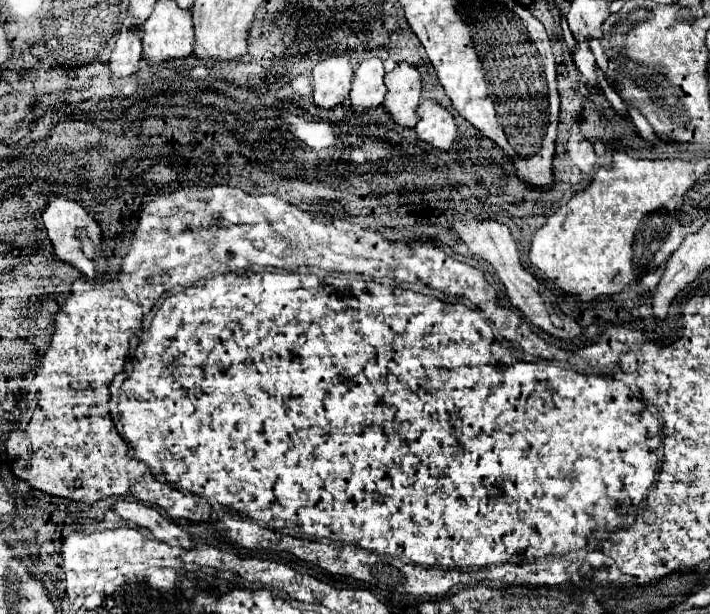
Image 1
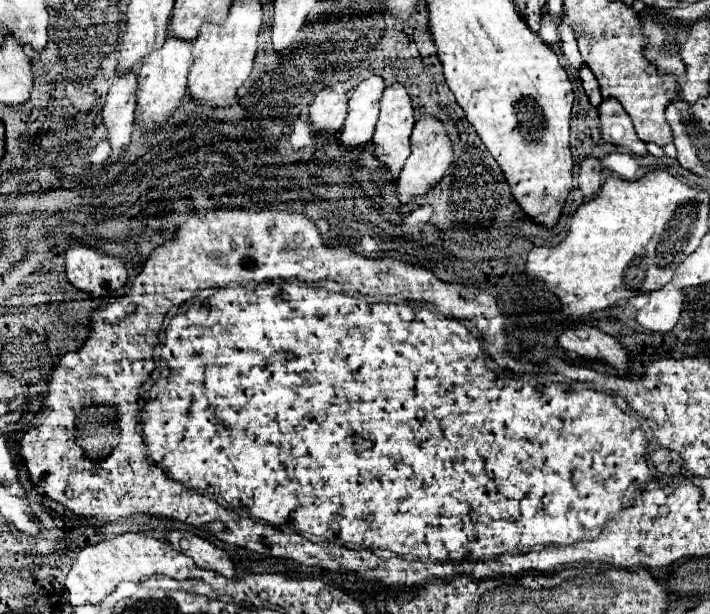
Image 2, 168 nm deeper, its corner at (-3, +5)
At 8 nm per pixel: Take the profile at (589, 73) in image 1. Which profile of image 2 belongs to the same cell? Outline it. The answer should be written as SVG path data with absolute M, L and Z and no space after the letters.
M612 98L604 100L598 110L598 116L600 116L600 134L602 134L604 142L622 146L628 152L638 154L638 156L648 154L646 144L638 138L630 118L622 110L622 106L616 104L616 100L612 100Z

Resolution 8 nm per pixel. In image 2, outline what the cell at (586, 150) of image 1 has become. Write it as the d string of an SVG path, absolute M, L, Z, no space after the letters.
M586 158L578 172L578 188L582 190L584 198L592 198L602 188L602 166L596 158Z

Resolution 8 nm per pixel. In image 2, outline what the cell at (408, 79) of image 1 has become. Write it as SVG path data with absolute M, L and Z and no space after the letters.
M394 84L390 88L384 90L384 96L380 100L380 118L376 124L376 132L374 132L374 156L386 166L390 180L398 180L400 170L404 168L404 162L410 154L410 132L414 128L414 110L410 104L410 96L406 94L404 86Z

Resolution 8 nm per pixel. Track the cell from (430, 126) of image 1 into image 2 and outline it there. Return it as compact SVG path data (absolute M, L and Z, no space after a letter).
M434 118L416 122L412 136L410 136L410 150L412 150L412 154L410 154L404 170L400 172L400 180L396 186L400 204L412 204L418 196L426 196L442 180L444 172L448 170L448 166L452 162L452 144L446 134L446 128L442 122L438 122Z

